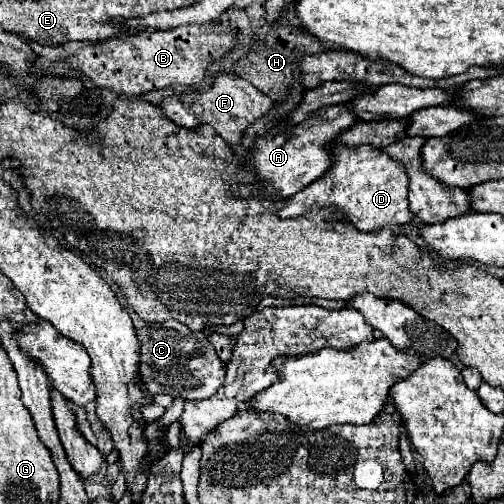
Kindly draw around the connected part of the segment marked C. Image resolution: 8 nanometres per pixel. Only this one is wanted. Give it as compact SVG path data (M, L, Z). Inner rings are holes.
M165 320L161 324L147 324L137 332L139 340L139 370L141 388L155 394L171 394L189 400L205 400L213 396L225 382L227 364L215 354L207 334L193 332L177 320Z

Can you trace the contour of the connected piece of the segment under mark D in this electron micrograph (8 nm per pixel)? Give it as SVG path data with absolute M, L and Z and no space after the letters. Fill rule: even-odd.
M337 144L329 148L329 154L331 168L313 184L287 198L285 206L279 210L281 218L297 218L311 210L331 208L335 210L337 218L343 218L357 230L365 232L413 222L413 214L409 212L407 204L407 174L401 164L395 164L389 156L373 146L347 148Z

